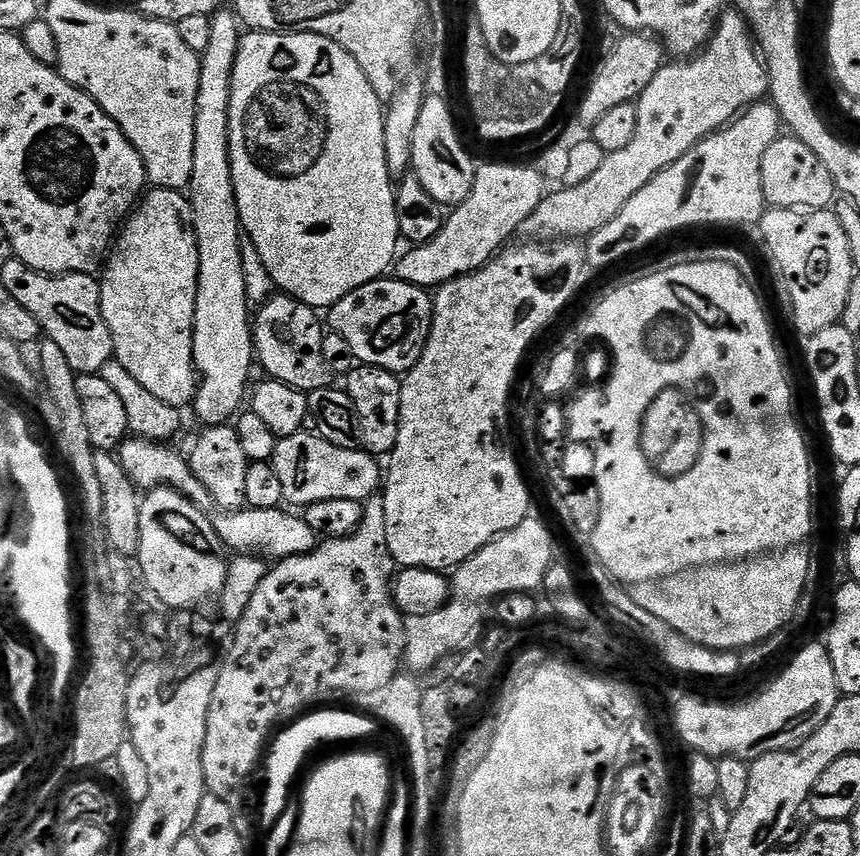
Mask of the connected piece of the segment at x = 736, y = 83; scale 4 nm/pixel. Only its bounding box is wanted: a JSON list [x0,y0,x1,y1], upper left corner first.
[522,10,769,242]

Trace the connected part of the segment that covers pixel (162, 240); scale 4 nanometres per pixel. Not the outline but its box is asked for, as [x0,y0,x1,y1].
[100,188,198,410]

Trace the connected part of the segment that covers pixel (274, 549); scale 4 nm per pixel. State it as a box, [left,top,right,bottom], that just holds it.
[211,507,318,562]

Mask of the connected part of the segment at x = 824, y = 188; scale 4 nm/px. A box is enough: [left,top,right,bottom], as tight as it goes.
[762,134,837,210]

